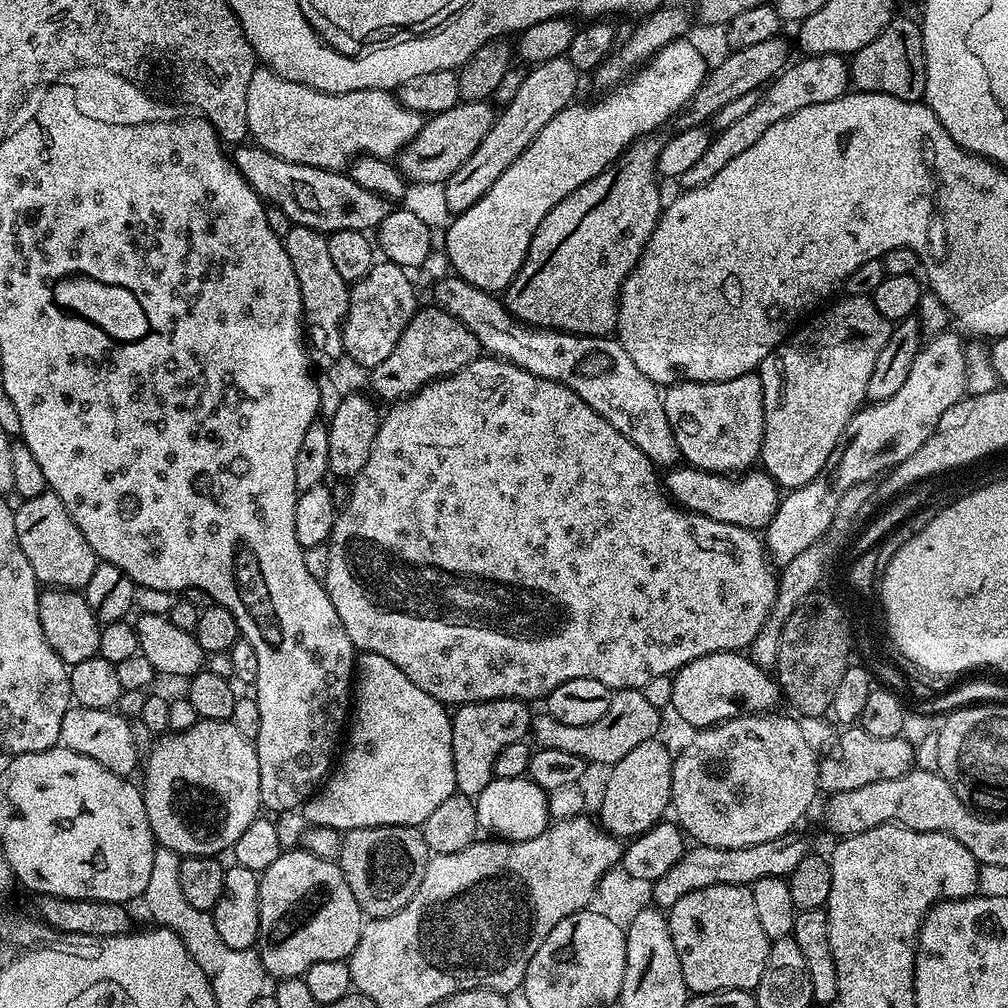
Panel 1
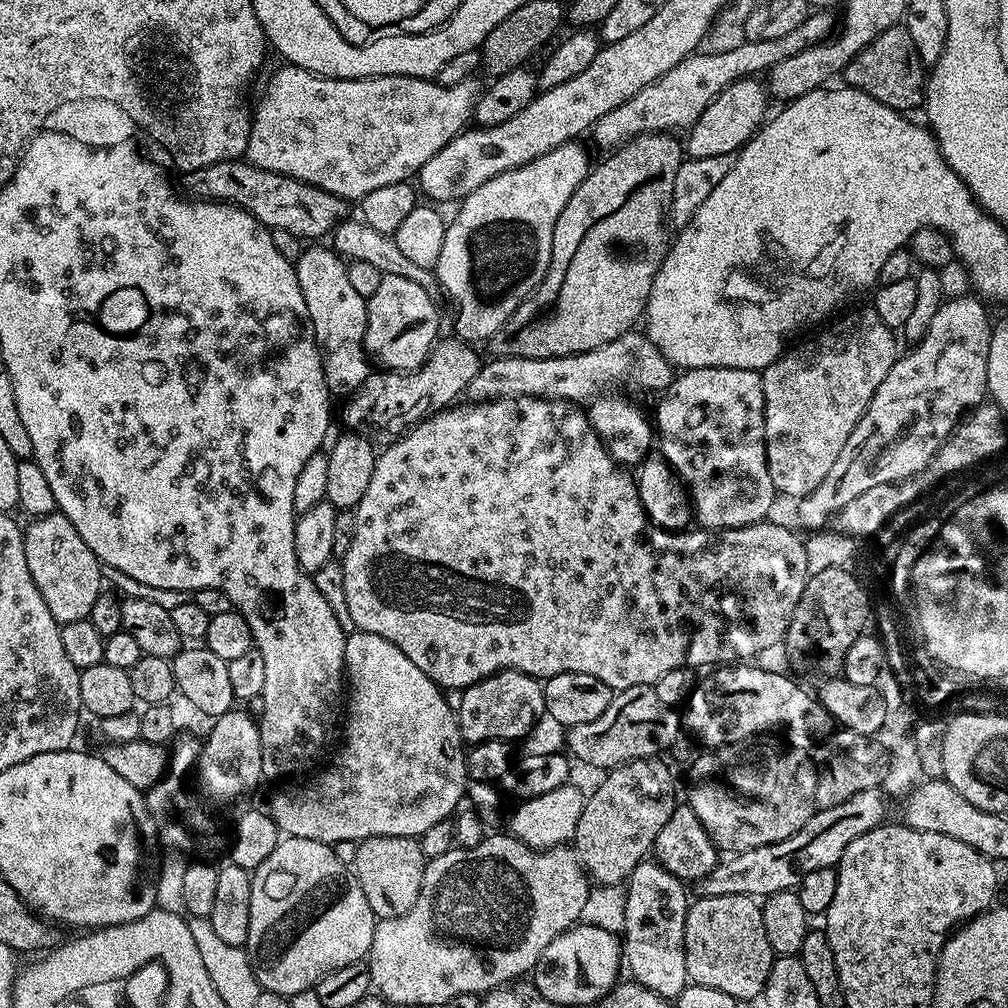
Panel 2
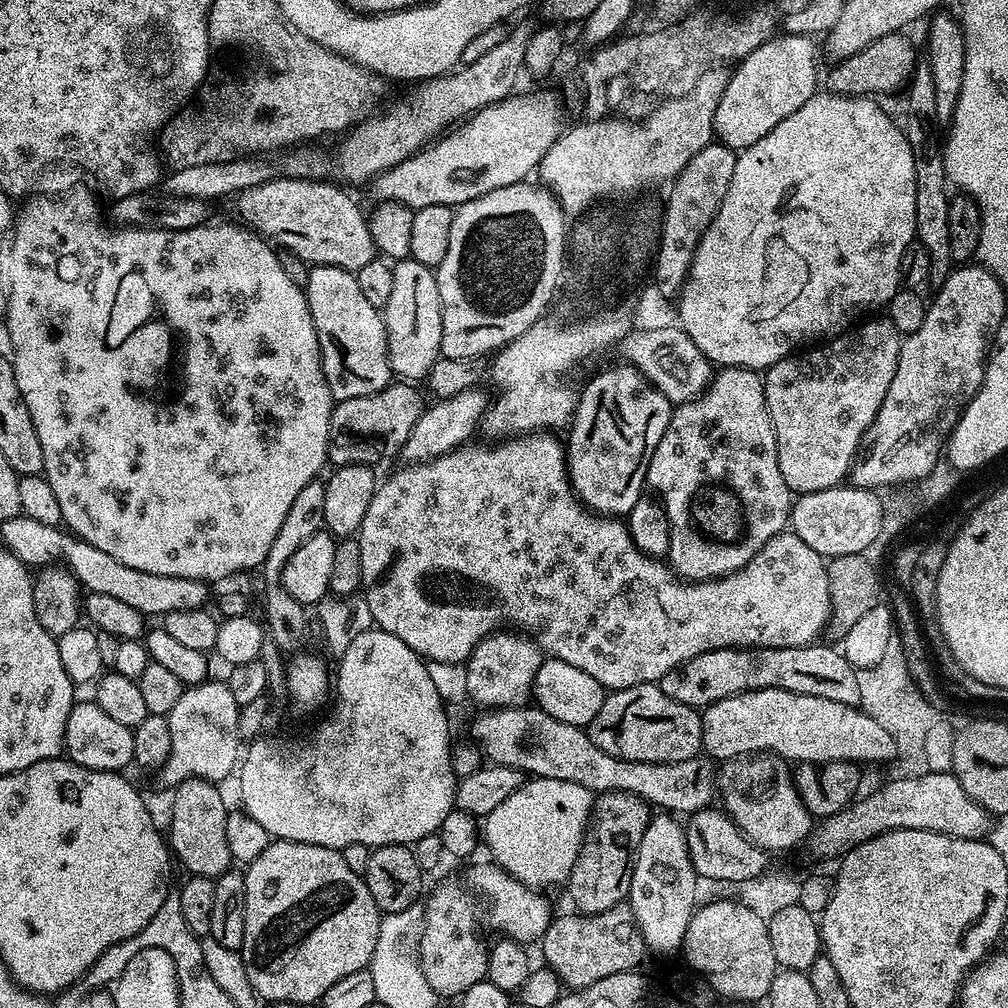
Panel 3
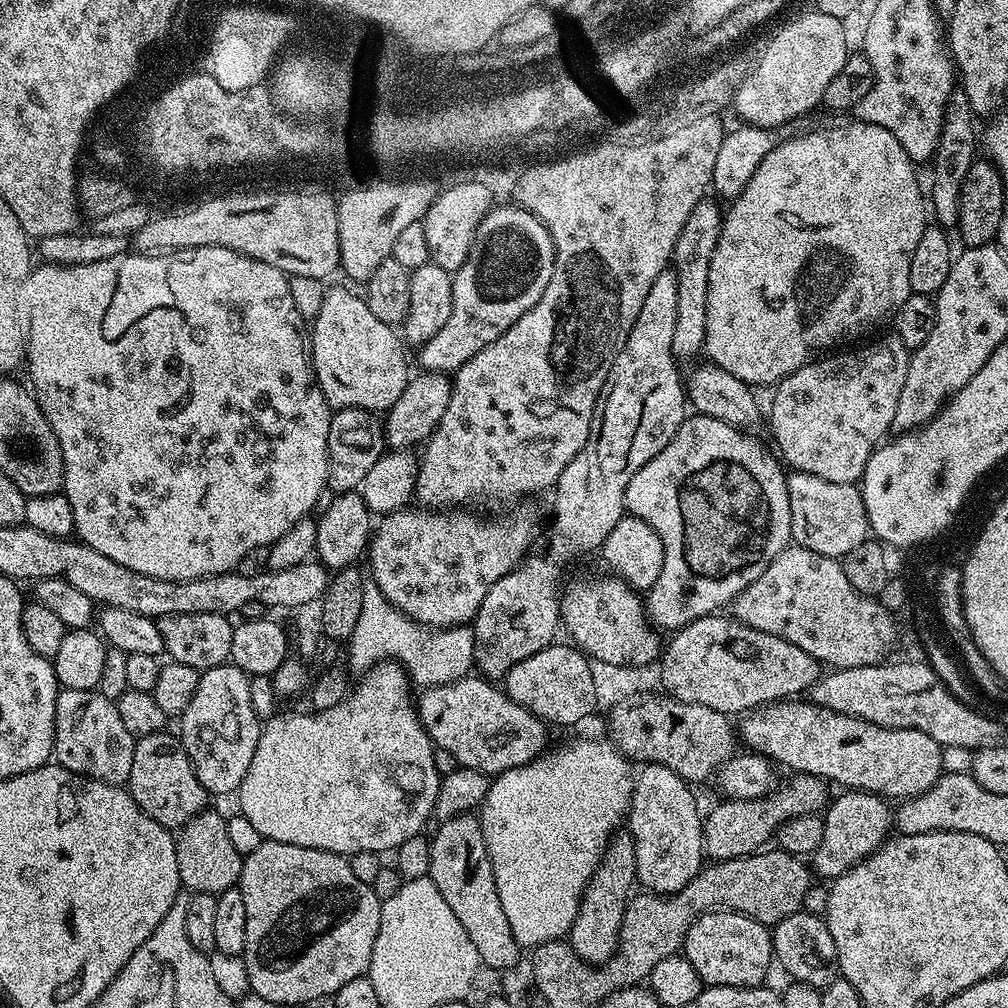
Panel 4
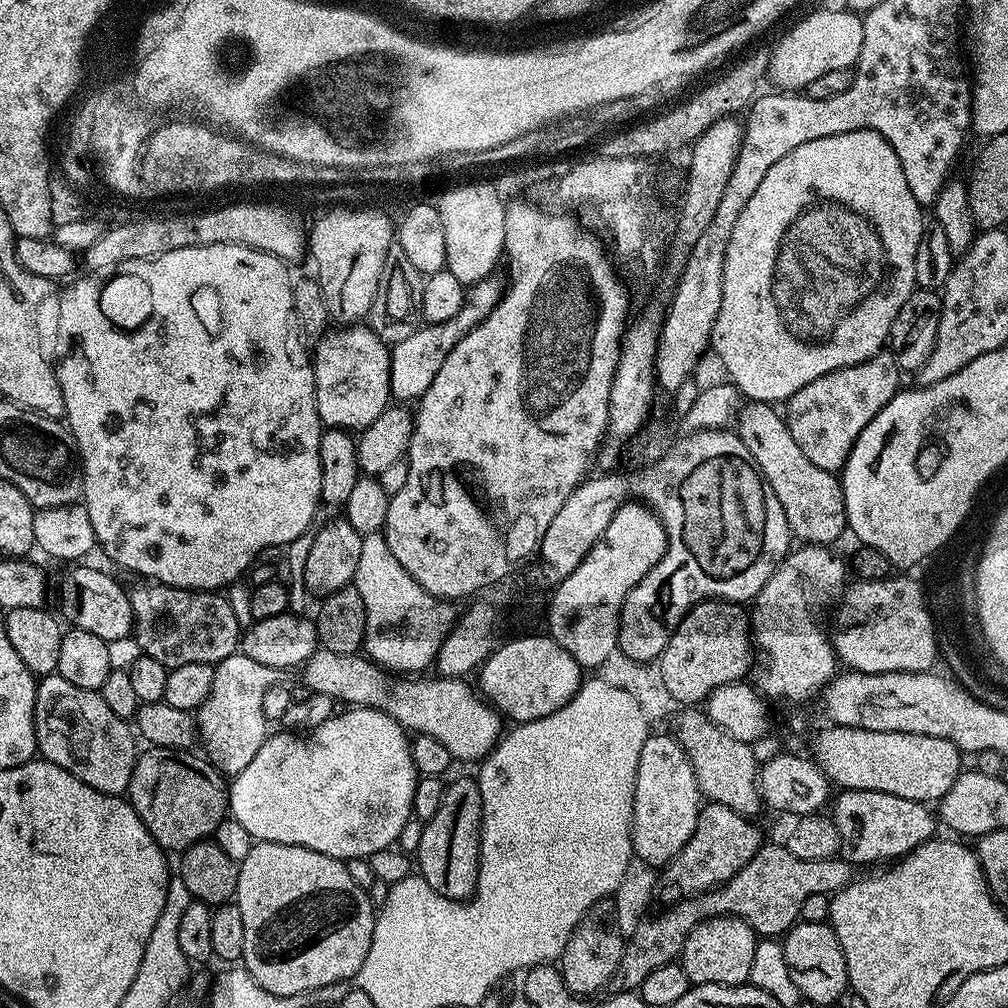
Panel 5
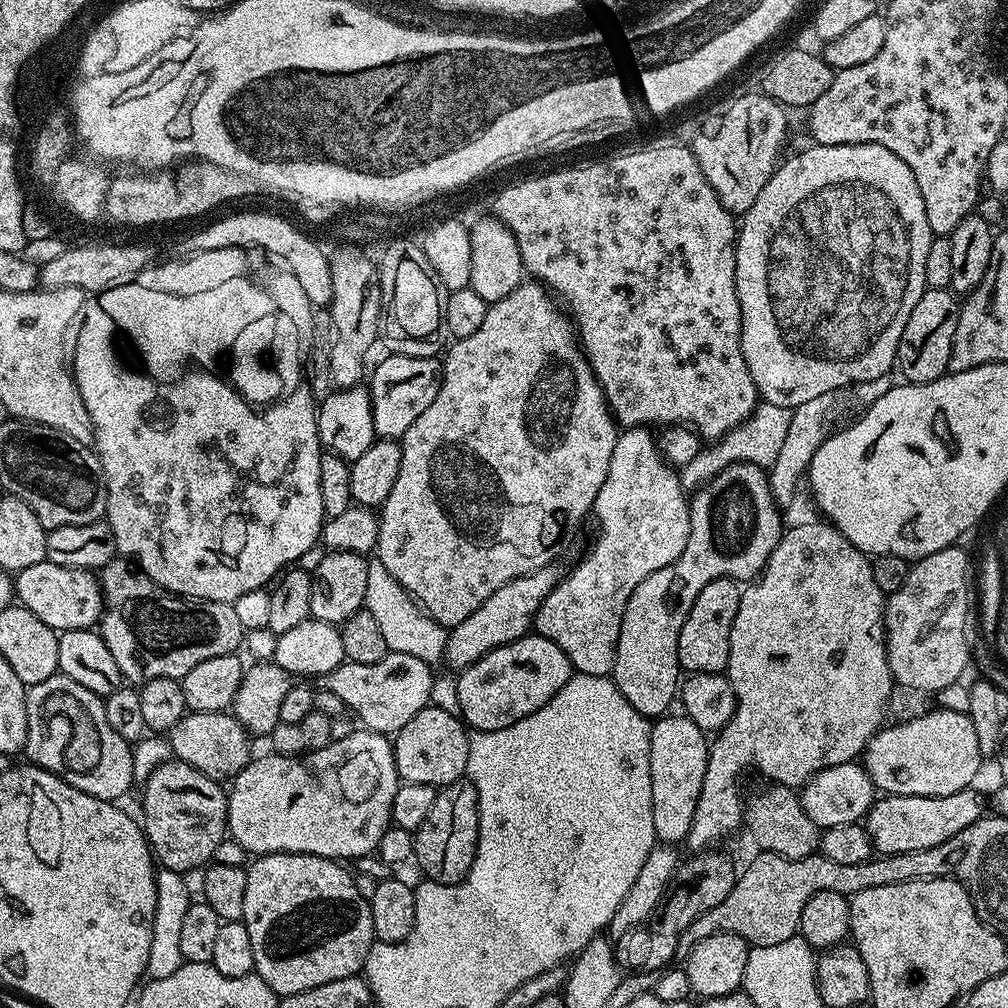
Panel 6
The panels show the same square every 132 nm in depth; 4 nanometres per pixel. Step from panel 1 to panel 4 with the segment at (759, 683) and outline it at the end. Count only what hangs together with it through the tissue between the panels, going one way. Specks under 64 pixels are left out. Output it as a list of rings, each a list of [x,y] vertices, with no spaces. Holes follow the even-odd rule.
[[[789,698],[753,708],[741,720],[744,721],[738,724],[738,736],[743,743],[744,740],[748,743],[745,745],[751,751],[768,757],[777,765],[785,764],[786,767],[792,768],[788,770],[793,773],[814,774],[833,785],[845,784],[843,787],[848,790],[870,792],[874,796],[903,802],[909,796],[920,796],[930,790],[930,786],[937,784],[944,772],[942,745],[934,742],[930,734],[922,734],[922,730],[913,728],[878,726],[874,722],[854,718],[850,714],[835,712],[833,708],[823,708],[804,698]]]

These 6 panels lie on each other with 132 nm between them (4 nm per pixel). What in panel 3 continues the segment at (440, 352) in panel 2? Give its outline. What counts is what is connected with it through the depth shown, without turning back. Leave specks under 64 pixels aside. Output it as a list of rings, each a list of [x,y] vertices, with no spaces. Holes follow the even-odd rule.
[[[393,382],[370,396],[339,401],[333,407],[328,427],[328,460],[336,466],[376,466],[387,456],[395,457],[406,438],[410,438],[410,430],[414,430],[426,407],[425,401],[420,401],[420,392],[416,388],[419,387],[408,382]]]

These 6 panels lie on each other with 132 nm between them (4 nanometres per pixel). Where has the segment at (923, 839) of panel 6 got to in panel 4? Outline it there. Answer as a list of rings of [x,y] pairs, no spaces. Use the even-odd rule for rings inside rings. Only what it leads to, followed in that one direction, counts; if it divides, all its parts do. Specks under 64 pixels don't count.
[[[848,790],[829,803],[823,813],[824,837],[810,857],[810,867],[817,877],[835,878],[846,874],[851,868],[865,860],[884,845],[894,828],[894,812],[887,799],[870,792]],[[889,831],[889,832],[888,832]]]

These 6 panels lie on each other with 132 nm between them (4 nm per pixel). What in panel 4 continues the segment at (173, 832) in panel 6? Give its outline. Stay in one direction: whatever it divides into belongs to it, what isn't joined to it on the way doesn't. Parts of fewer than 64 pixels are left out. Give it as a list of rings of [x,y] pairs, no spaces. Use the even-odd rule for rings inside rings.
[[[155,732],[137,739],[126,790],[134,798],[137,806],[147,816],[154,818],[154,822],[169,830],[179,830],[186,822],[190,822],[190,818],[194,818],[209,807],[210,793],[198,782],[196,771],[184,745],[173,733],[171,736],[170,732]]]

